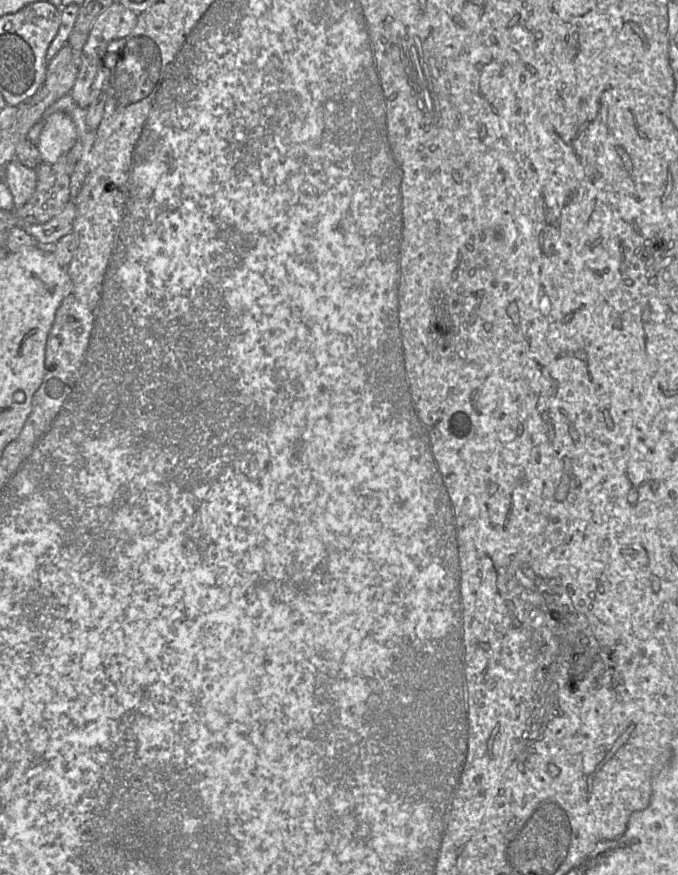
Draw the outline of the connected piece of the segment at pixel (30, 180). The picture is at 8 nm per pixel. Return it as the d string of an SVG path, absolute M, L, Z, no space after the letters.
M13 160L5 165L3 181L7 184L13 196L15 208L19 208L32 197L37 183L37 175L35 169Z

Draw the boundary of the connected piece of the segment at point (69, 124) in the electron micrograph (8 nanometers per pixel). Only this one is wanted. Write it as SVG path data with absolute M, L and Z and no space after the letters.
M63 112L53 113L47 119L36 144L42 163L57 162L76 141L77 132L72 119Z

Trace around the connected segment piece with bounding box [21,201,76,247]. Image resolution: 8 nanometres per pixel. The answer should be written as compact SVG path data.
M74 201L68 204L55 217L43 224L24 224L21 226L39 243L39 247L53 247L65 235L73 231L76 217Z

